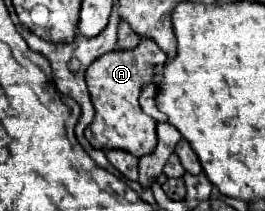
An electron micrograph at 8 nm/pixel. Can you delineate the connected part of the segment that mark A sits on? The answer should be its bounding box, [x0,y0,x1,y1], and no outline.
[86,38,168,158]

